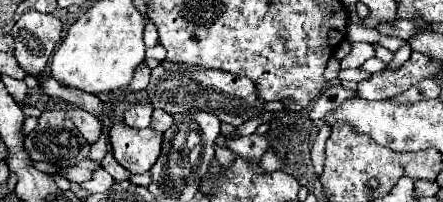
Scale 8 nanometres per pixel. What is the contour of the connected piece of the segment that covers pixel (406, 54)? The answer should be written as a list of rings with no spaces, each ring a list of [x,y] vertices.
[[[406,44],[399,48],[395,53],[394,53],[394,58],[393,60],[387,65],[387,67],[391,70],[397,70],[400,67],[404,65],[404,63],[410,58],[411,56],[411,48],[409,44]]]

